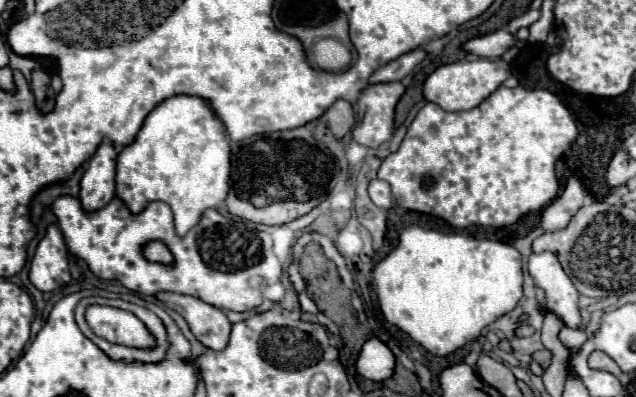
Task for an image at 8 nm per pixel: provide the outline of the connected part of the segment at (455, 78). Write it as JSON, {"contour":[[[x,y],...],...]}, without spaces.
{"contour":[[[460,60],[452,64],[444,64],[436,68],[424,82],[424,98],[428,102],[438,104],[446,112],[470,110],[478,106],[484,98],[488,98],[506,78],[510,76],[510,66],[504,60]]]}

